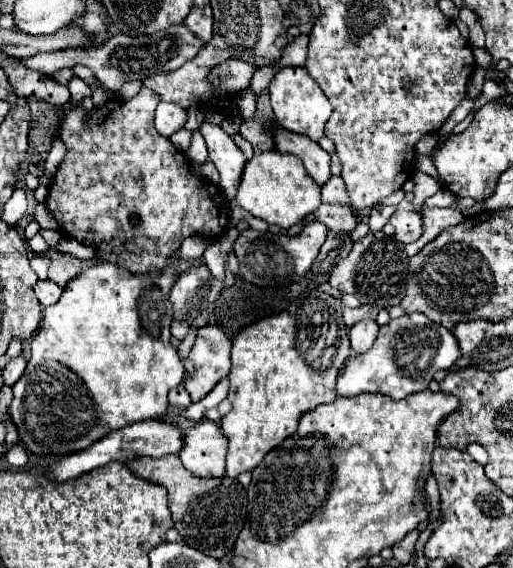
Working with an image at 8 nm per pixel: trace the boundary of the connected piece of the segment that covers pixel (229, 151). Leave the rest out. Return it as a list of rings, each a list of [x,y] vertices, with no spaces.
[[[202,123],[200,133],[204,135],[210,159],[220,173],[218,185],[222,193],[228,197],[228,201],[232,201],[240,185],[240,175],[244,171],[246,157],[222,127],[212,123]]]

